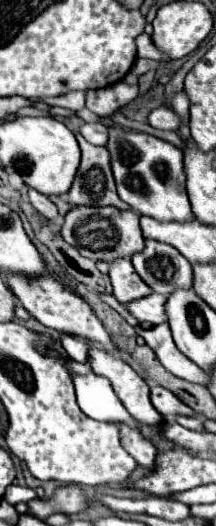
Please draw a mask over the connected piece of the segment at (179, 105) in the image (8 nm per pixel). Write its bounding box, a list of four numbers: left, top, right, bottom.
[172,91,190,117]

